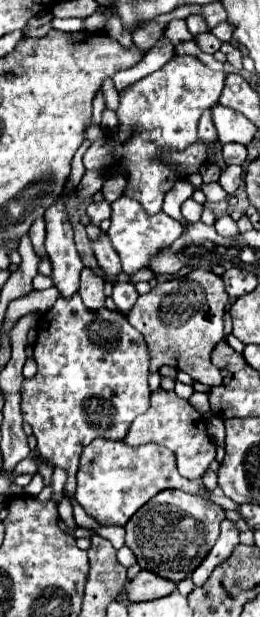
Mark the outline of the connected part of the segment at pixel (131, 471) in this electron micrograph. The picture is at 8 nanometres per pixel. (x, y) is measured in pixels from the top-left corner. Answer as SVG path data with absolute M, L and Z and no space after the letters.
M96 438L84 448L84 454L80 454L80 470L76 474L74 496L80 506L104 526L124 526L136 514L136 510L156 494L160 494L160 490L182 490L188 494L204 496L220 504L224 510L238 510L238 504L226 498L220 488L216 488L216 496L212 496L200 478L188 480L180 476L180 472L176 470L176 456L166 446L144 444L134 448L122 440L114 442L108 438Z

